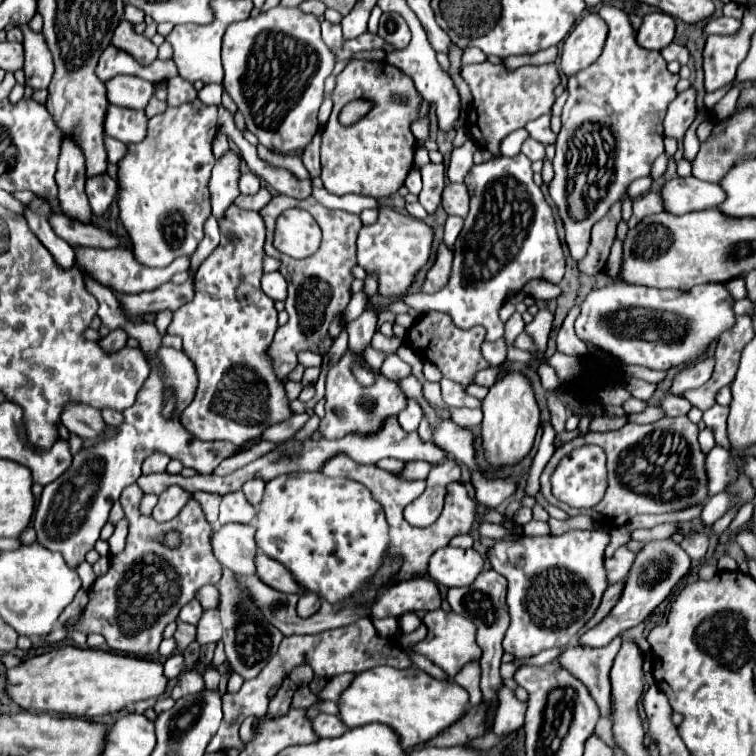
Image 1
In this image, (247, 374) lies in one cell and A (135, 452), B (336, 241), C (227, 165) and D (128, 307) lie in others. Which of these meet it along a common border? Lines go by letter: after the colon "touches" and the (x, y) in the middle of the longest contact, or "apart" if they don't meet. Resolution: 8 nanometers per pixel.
A: touches (192, 401)
B: touches (270, 358)
C: touches (225, 211)
D: touches (191, 299)

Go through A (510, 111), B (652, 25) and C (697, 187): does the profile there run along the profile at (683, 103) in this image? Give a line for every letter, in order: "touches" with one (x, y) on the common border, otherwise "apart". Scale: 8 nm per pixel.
A: apart
B: apart
C: apart

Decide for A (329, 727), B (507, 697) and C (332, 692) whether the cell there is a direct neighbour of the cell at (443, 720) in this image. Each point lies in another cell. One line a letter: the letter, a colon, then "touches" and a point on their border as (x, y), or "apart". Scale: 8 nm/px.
A: touches (342, 721)
B: apart
C: touches (345, 687)

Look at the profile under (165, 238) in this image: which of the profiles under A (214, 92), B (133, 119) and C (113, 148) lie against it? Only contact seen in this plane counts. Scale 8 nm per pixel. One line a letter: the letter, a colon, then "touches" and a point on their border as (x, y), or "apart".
A: touches (207, 104)
B: touches (144, 136)
C: touches (125, 155)

